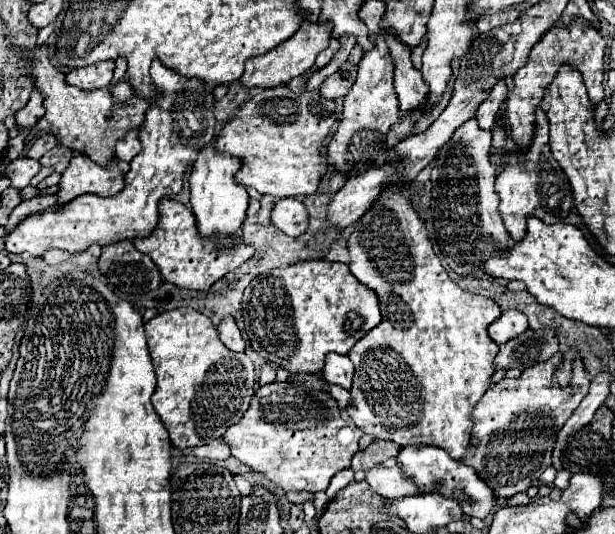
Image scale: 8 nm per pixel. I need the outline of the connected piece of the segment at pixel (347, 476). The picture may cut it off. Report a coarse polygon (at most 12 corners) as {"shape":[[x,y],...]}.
{"shape":[[339,471],[327,487],[327,497],[333,499],[339,489],[353,481],[355,471]]}

